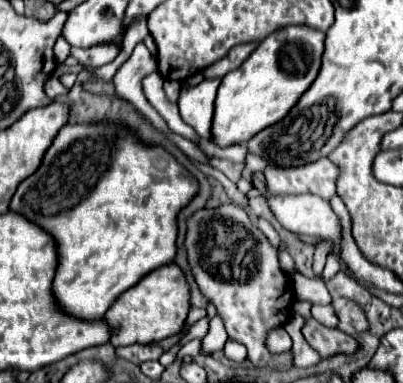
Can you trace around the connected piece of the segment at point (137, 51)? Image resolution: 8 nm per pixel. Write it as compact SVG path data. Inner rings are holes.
M139 41L131 53L131 57L123 63L123 67L117 71L113 83L115 83L115 91L117 95L121 95L123 99L127 99L129 103L133 103L149 121L151 125L161 131L167 139L171 139L177 147L181 147L189 157L195 157L199 161L205 161L201 157L201 151L197 147L193 147L191 141L187 141L185 137L179 137L177 133L171 133L171 129L167 129L167 123L163 121L163 117L159 117L159 113L155 113L155 109L151 107L151 103L145 99L143 89L141 89L141 79L155 71L157 63L151 59L149 49L145 47L143 41Z

